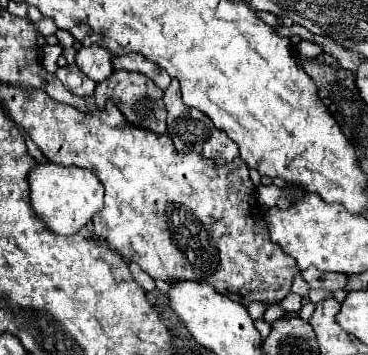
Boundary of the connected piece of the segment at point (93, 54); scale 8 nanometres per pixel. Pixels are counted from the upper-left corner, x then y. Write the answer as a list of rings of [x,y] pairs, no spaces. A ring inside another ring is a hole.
[[[81,48],[77,52],[75,58],[79,70],[89,76],[91,80],[95,80],[97,84],[107,80],[109,74],[113,72],[111,68],[111,52],[103,50],[103,48]]]

